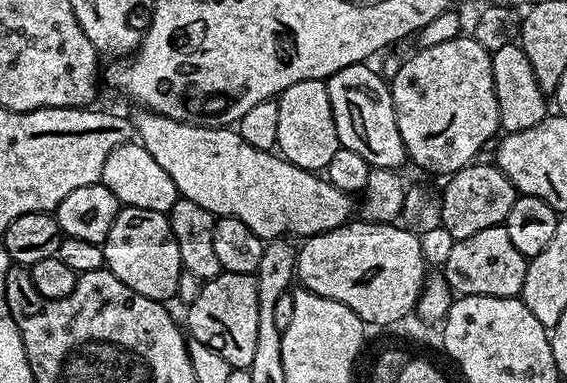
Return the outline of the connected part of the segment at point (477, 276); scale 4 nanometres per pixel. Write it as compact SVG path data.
M506 225L473 232L473 236L465 236L450 244L451 251L443 262L441 274L456 295L476 294L502 298L522 295L528 259L521 252L517 252L517 248L513 248L513 240L509 240Z

